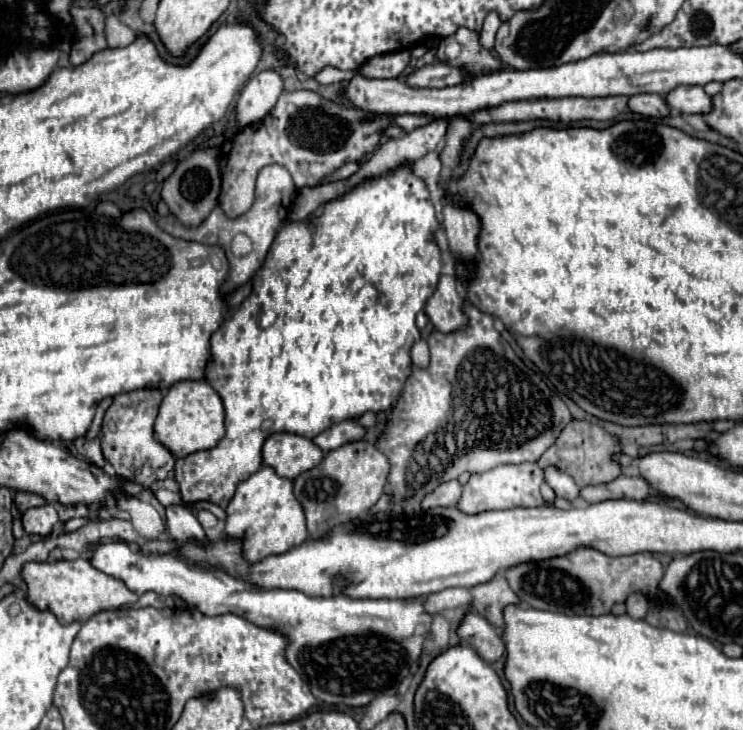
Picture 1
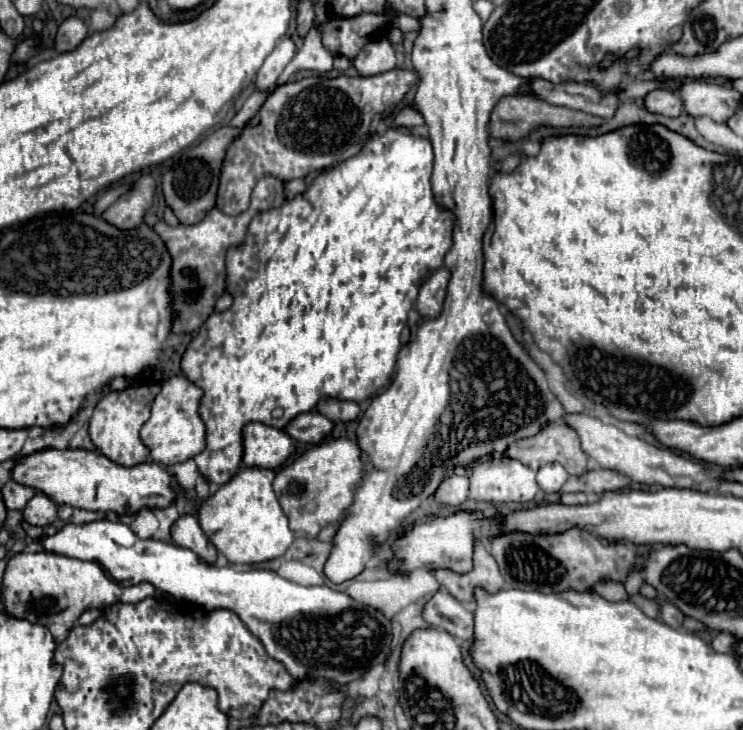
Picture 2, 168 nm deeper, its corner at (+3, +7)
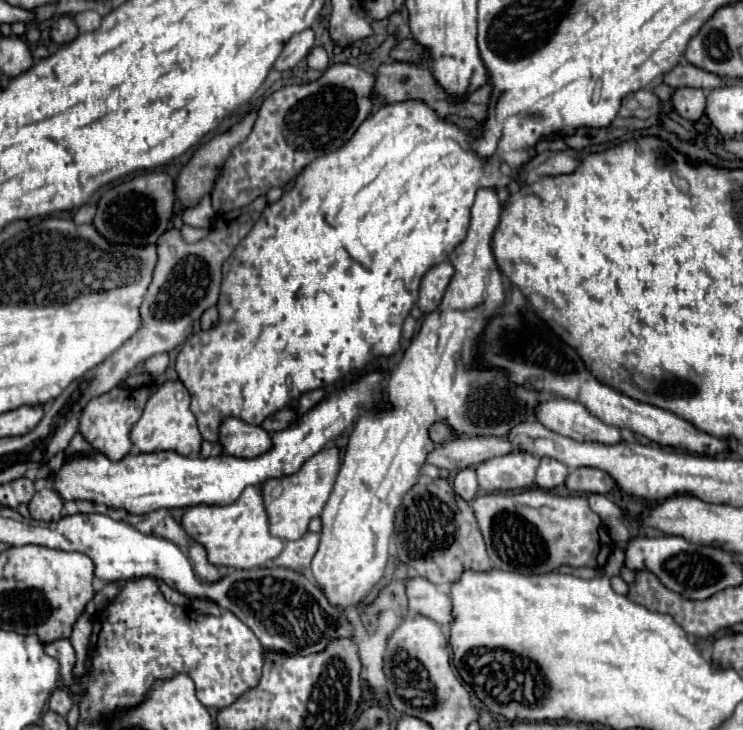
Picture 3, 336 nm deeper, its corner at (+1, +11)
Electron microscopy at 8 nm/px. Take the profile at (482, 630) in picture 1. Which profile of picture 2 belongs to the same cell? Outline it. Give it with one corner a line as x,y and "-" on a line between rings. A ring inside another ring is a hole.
446,588
438,590
434,598
424,606
424,620
434,626
442,628
448,634
456,636
458,640
474,642
474,612
468,604
462,604

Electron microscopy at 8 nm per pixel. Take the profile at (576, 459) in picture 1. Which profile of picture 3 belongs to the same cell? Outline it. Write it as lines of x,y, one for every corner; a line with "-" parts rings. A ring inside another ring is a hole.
460,438
460,440
448,440
434,448
426,462
438,466
440,470
464,470
470,466
478,466
484,460
490,460
494,456
510,454
514,452
514,446
508,440
502,438

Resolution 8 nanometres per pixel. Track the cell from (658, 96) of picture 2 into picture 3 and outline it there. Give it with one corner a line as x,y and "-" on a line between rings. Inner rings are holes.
678,88
672,96
672,104
682,118
696,122
704,116
706,92
702,88

